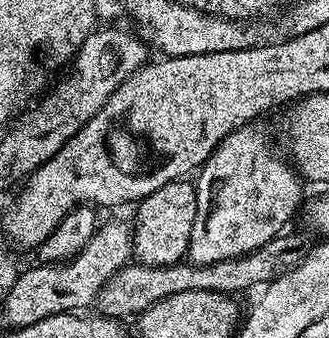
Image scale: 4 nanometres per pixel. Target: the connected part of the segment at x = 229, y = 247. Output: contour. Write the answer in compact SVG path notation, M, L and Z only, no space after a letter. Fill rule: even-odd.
M255 124L240 126L209 155L207 161L200 166L195 178L196 210L194 211L194 227L190 231L187 260L194 265L213 265L222 259L234 259L247 253L258 251L266 243L281 236L288 225L288 220L301 208L301 178L297 170L287 160L276 157L272 150L272 141Z

